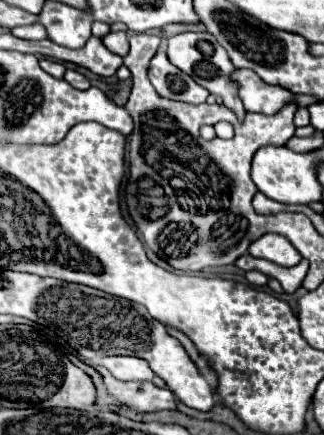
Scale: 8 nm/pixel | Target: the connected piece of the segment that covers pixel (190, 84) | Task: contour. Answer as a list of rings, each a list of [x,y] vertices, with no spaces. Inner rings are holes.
[[[165,44],[159,46],[157,54],[150,61],[150,82],[157,92],[171,100],[181,100],[189,104],[201,104],[209,96],[205,88],[201,88],[191,76],[173,66],[167,58]]]

